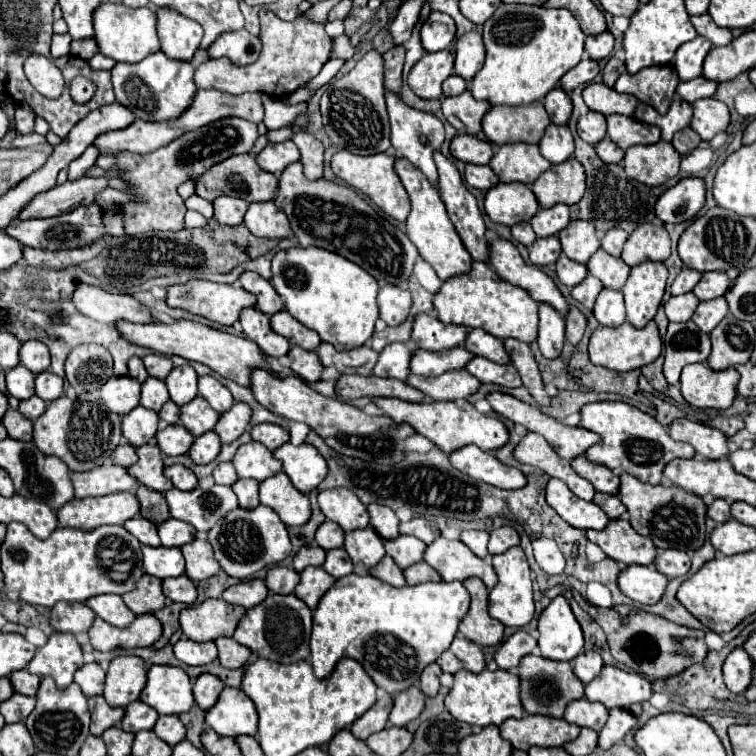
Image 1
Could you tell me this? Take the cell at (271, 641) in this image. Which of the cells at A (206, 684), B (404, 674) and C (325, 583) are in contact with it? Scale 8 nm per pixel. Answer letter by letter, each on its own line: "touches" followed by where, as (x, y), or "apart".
A: apart
B: touches (311, 625)
C: touches (302, 601)

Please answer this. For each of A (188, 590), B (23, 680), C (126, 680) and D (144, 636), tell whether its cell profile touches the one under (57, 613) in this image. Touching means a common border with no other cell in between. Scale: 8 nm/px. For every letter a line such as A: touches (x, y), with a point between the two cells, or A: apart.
A: apart
B: apart
C: apart
D: touches (91, 625)

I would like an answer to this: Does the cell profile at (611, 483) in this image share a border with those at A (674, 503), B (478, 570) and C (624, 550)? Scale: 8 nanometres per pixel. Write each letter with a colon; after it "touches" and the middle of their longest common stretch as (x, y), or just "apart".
A: touches (618, 484)
B: apart
C: apart

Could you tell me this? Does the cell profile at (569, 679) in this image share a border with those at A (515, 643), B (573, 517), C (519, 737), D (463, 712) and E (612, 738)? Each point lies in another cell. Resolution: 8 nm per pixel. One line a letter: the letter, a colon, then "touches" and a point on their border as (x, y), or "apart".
A: touches (523, 657)
B: apart
C: touches (544, 715)
D: touches (519, 692)
E: apart

